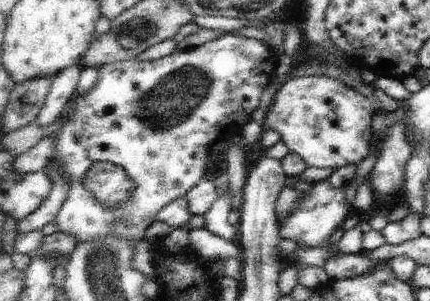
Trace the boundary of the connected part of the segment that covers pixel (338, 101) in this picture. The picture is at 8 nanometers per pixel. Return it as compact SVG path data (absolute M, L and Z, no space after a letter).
M310 76L310 77L301 77L294 78L293 80L288 80L283 87L277 93L276 99L274 103L268 109L267 118L265 119L266 128L272 128L278 130L280 134L282 134L283 142L287 145L287 147L291 150L291 152L297 153L302 157L302 159L306 162L309 167L314 168L333 168L340 169L344 168L344 166L350 166L350 164L359 164L362 162L370 152L370 141L372 140L372 117L374 113L378 110L383 111L379 106L380 102L377 98L367 98L363 96L363 94L359 94L354 90L354 88L350 88L350 86L346 86L342 80L338 80L336 78L330 78L330 76Z

